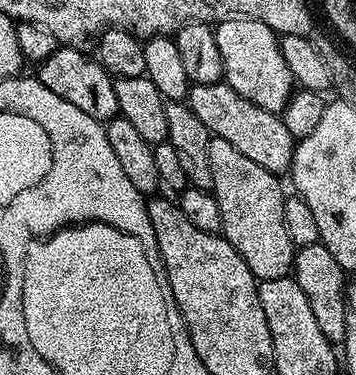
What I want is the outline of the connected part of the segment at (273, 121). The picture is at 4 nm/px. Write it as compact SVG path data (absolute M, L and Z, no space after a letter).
M225 81L212 85L193 84L186 103L210 134L231 142L244 157L251 158L256 164L263 165L277 175L285 174L289 170L296 140L291 137L279 114L261 109L240 93L236 93Z

